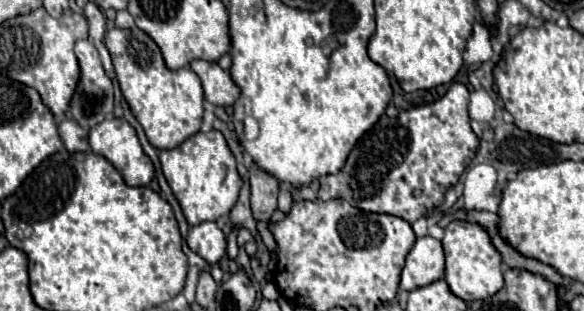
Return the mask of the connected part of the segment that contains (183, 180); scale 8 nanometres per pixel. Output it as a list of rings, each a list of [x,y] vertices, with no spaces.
[[[218,130],[198,132],[178,148],[162,150],[160,164],[190,226],[226,216],[238,200],[242,178],[236,170],[234,154],[230,152],[222,132]]]

